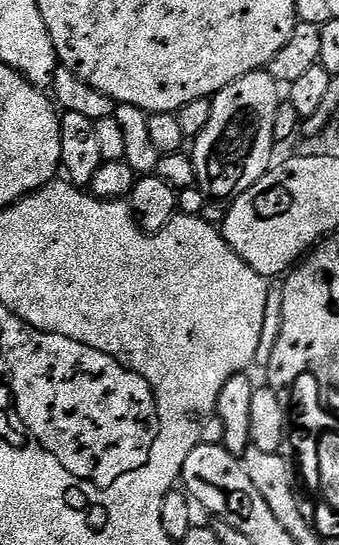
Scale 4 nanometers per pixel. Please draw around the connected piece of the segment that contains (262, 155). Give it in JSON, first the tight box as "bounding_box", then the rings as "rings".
{"bounding_box":[190,69,282,200],"rings":[[[267,69],[255,70],[222,88],[212,98],[210,124],[194,139],[193,150],[190,150],[192,163],[196,165],[196,180],[205,186],[216,198],[234,200],[242,192],[246,192],[254,184],[258,184],[260,177],[268,173],[273,165],[272,146],[277,145],[274,136],[274,120],[278,116],[278,108],[282,104],[282,86],[276,77],[268,73]]]}

